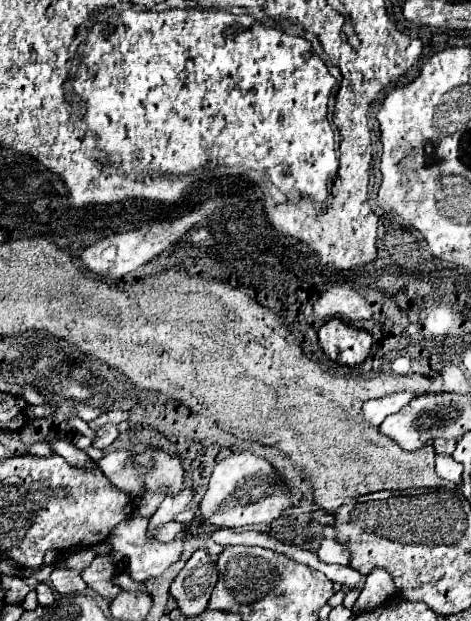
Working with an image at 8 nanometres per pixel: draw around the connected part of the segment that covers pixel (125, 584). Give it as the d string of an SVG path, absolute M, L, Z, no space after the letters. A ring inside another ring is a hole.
M128 574L118 576L118 586L122 586L126 592L146 592L146 584L144 582L134 582Z

